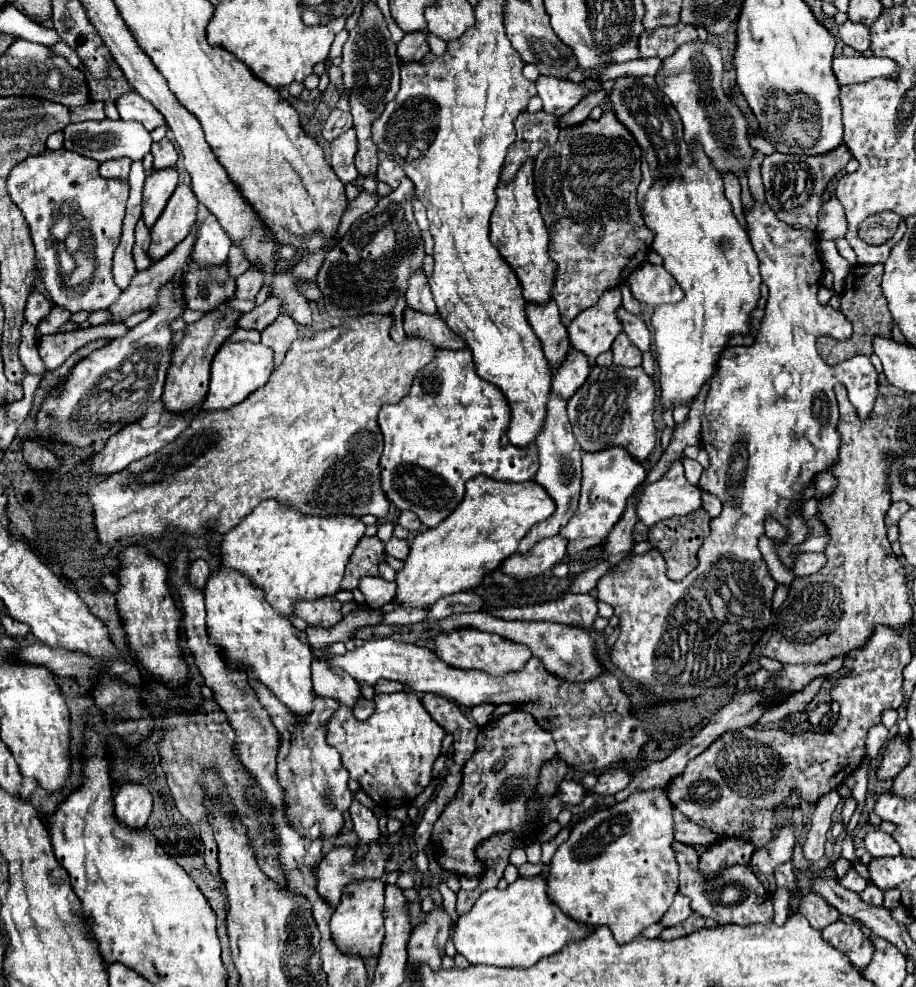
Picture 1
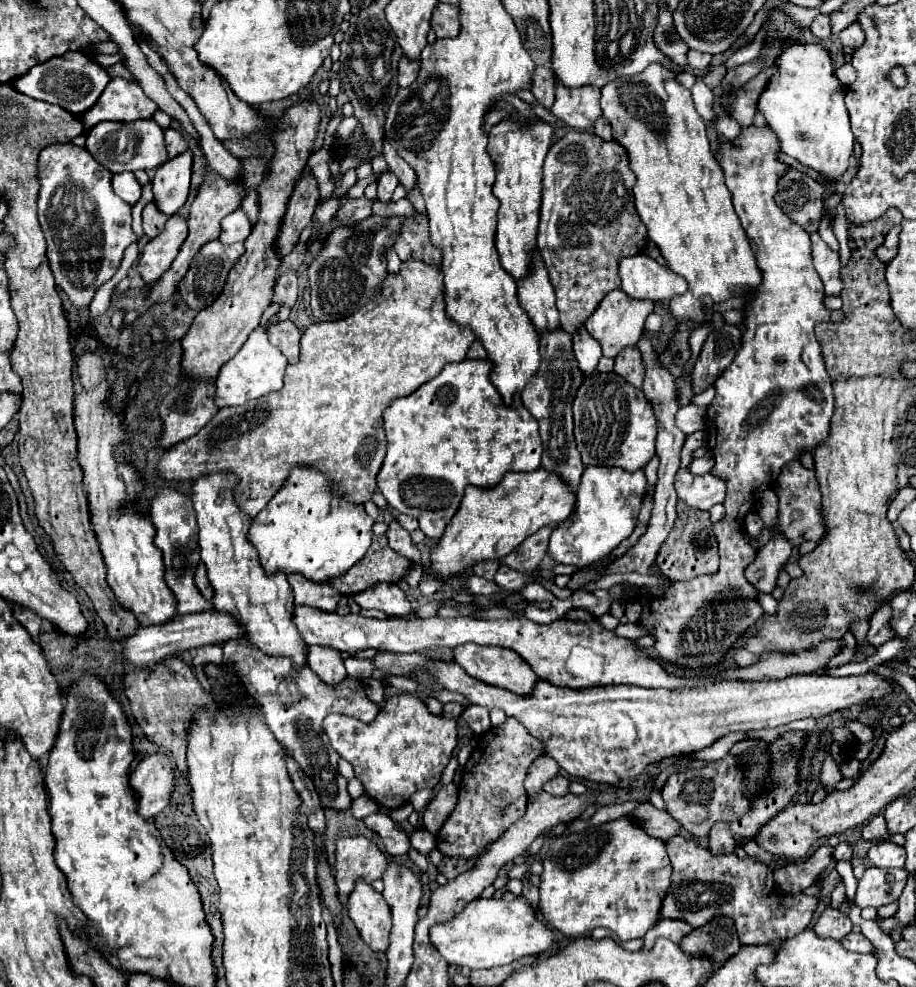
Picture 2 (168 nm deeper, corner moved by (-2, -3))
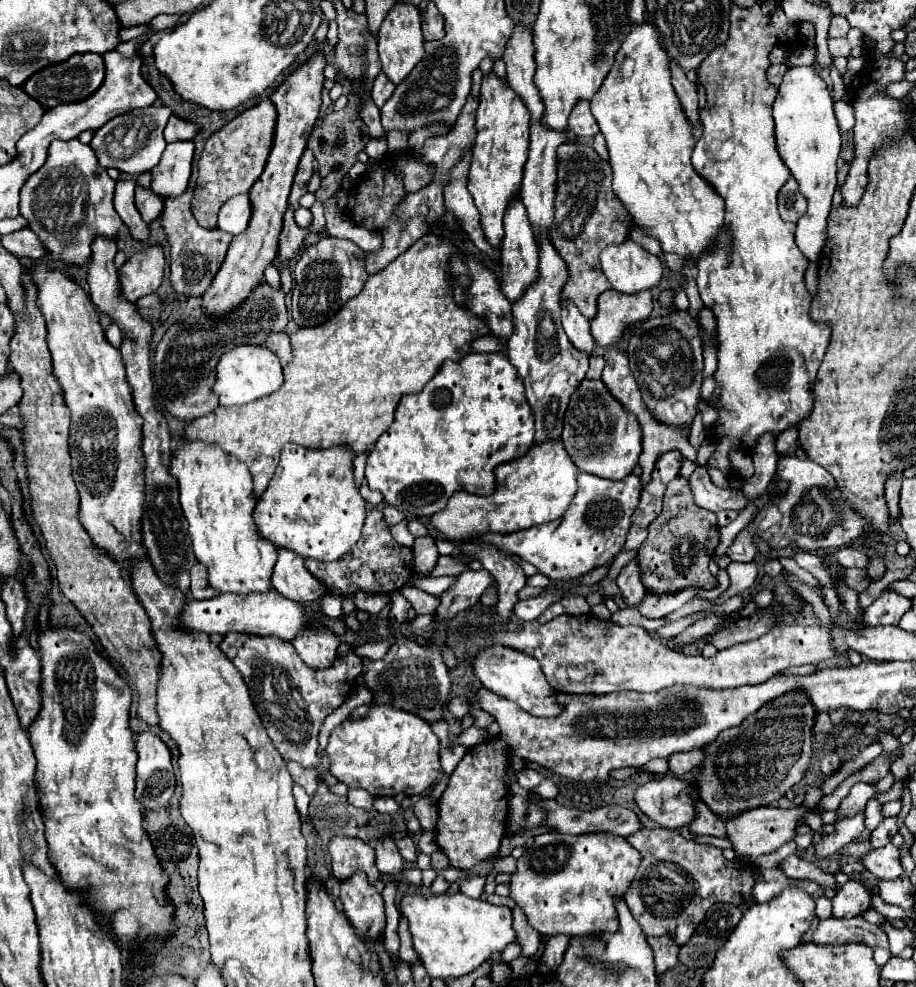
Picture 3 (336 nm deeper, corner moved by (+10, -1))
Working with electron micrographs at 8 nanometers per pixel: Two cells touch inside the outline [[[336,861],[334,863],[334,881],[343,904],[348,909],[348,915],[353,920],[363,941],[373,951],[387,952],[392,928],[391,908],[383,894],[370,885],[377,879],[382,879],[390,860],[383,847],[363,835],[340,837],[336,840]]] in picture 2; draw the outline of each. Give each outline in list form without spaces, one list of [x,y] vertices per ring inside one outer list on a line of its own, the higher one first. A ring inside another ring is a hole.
[[[363,835],[340,837],[336,844],[334,881],[345,904],[359,879],[370,884],[382,879],[390,857],[379,843]]]
[[[361,878],[356,882],[355,890],[349,895],[345,906],[367,946],[373,951],[387,952],[392,913],[383,894]]]

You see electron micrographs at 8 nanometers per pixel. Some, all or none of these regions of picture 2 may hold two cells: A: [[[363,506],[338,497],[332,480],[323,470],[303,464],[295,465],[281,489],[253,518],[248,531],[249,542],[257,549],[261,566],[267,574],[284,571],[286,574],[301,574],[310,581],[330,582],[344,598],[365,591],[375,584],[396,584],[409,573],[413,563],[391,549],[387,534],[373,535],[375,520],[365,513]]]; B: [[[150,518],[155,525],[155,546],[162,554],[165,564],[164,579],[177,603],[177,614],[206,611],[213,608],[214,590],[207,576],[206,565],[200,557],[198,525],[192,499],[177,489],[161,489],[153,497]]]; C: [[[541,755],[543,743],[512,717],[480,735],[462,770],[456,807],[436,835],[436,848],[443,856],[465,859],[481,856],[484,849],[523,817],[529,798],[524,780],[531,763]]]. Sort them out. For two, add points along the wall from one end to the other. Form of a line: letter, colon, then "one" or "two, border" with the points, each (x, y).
A: two, border (374, 535), (364, 555), (344, 574), (335, 576), (330, 581)
B: two, border (201, 562), (195, 569), (194, 584), (211, 601)
C: one

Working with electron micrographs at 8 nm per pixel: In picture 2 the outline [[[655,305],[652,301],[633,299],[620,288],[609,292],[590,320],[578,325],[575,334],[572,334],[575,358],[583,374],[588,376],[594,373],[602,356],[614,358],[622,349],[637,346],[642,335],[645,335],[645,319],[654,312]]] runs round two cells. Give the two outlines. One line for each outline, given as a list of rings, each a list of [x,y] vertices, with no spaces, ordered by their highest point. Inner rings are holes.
[[[617,288],[602,299],[594,315],[591,315],[590,320],[585,321],[585,328],[601,345],[602,356],[614,358],[622,349],[637,346],[642,335],[645,335],[643,326],[645,319],[650,313],[654,312],[655,305],[652,301],[633,299],[625,291]]]
[[[585,324],[578,325],[573,337],[573,350],[577,363],[585,376],[594,373],[602,357],[601,345],[591,336]]]

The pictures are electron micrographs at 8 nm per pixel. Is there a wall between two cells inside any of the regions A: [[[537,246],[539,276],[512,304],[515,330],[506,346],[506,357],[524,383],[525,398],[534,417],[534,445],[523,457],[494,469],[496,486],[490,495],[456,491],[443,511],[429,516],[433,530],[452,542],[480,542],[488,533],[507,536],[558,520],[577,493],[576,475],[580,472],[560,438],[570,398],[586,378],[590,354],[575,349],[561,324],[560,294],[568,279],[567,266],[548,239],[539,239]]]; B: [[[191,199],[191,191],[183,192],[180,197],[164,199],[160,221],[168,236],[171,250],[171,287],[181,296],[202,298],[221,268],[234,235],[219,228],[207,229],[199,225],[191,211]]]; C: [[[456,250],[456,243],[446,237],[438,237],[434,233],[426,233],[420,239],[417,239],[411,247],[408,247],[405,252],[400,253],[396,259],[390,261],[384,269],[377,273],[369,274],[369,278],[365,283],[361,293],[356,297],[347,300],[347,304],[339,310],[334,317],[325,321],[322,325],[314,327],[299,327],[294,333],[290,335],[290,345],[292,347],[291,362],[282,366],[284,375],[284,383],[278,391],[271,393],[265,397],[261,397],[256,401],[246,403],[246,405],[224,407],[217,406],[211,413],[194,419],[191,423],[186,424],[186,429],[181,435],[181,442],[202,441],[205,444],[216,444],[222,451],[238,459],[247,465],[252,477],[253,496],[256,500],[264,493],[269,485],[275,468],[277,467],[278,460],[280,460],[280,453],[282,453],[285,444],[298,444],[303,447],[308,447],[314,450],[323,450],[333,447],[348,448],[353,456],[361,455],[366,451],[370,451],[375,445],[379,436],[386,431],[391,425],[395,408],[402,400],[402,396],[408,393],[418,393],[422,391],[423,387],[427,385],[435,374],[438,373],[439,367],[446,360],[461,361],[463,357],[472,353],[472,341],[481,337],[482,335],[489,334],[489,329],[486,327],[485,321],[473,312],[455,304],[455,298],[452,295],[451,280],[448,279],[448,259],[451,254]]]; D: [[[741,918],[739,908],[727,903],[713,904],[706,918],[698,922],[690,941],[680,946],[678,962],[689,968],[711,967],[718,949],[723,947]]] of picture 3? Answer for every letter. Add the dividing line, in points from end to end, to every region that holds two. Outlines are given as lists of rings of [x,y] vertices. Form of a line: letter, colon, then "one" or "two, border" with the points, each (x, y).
A: two, border (559, 441), (551, 442), (547, 440), (534, 444)
B: one
C: one
D: one

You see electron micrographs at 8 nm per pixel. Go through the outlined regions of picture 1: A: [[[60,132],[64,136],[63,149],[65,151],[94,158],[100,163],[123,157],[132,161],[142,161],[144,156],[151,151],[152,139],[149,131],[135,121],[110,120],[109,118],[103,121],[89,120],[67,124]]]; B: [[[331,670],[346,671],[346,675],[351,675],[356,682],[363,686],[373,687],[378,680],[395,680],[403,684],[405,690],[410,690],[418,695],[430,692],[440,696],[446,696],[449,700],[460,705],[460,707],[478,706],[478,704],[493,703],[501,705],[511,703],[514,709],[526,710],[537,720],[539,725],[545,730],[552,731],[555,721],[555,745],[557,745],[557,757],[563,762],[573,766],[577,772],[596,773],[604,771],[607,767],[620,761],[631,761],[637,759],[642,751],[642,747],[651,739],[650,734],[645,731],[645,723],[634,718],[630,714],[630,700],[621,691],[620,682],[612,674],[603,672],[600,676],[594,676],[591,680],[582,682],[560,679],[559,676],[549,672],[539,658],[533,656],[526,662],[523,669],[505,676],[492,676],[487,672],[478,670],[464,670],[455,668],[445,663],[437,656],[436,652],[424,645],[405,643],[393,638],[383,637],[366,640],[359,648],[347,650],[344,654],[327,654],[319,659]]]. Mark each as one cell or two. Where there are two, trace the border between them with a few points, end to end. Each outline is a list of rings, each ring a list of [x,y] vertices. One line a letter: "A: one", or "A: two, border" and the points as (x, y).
A: one
B: one

